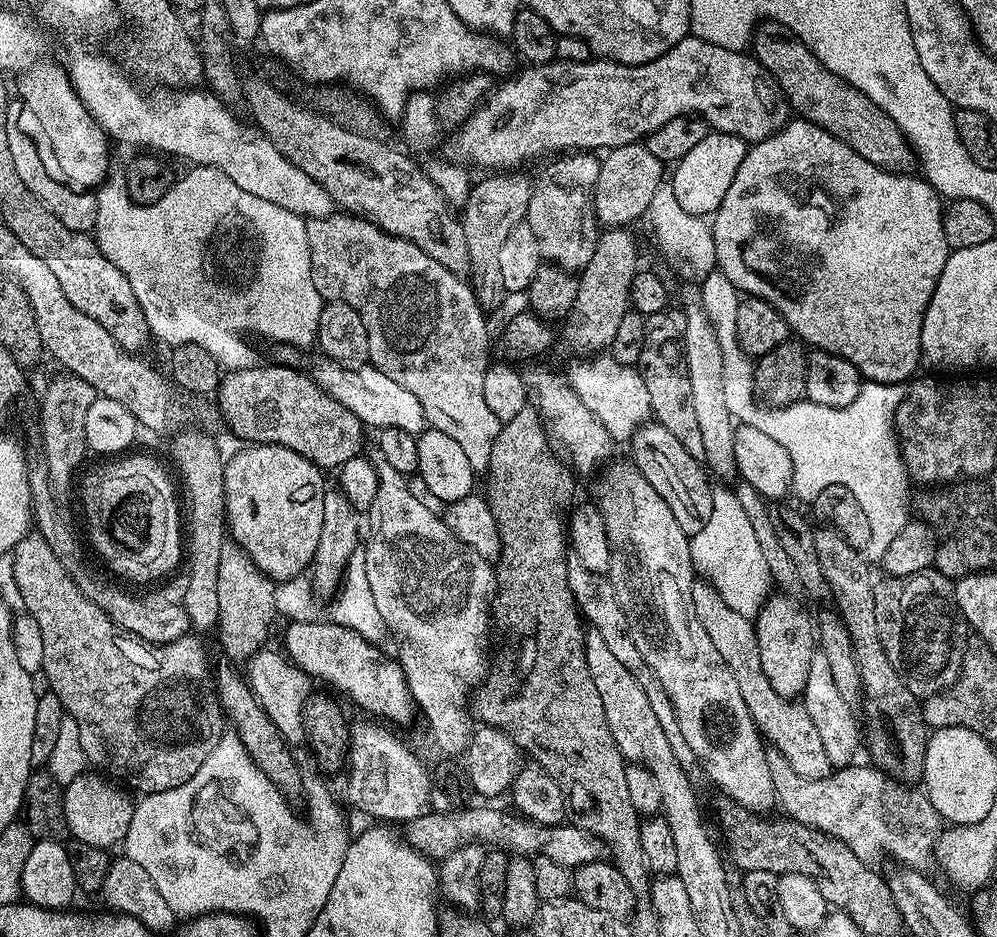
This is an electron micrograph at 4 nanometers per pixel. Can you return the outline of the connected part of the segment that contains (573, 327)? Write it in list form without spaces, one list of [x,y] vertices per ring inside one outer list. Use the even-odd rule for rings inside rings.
[[[624,226],[601,231],[594,254],[579,275],[578,294],[564,328],[564,340],[574,351],[580,352],[576,354],[600,354],[611,349],[614,334],[618,334],[618,326],[630,310],[632,283],[641,264],[640,248],[628,232],[631,231]]]

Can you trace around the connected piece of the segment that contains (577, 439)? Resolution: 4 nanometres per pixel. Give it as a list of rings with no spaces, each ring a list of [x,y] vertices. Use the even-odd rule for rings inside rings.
[[[544,368],[525,371],[523,378],[528,385],[531,407],[540,413],[540,421],[544,423],[544,433],[548,436],[551,451],[571,465],[577,473],[592,472],[596,467],[599,469],[609,459],[607,456],[614,447],[612,435],[606,430],[606,426],[602,426],[602,422],[598,422],[594,414],[590,414],[590,410],[586,410],[567,379],[561,373],[559,376],[558,373],[547,372]]]

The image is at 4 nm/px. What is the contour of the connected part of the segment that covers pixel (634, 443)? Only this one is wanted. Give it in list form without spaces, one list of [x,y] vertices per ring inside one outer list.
[[[655,422],[641,424],[631,438],[630,447],[636,469],[647,478],[650,486],[654,486],[654,490],[658,490],[658,494],[662,494],[674,518],[678,518],[678,526],[682,526],[687,536],[694,537],[706,525],[712,506],[714,484],[708,481],[709,473],[705,465],[694,459],[686,446],[682,446],[682,442],[678,442],[678,438],[666,430],[666,426]]]

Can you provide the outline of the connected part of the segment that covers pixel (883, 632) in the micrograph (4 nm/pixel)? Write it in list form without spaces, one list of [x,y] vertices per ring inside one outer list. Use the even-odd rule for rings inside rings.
[[[929,566],[924,568],[921,572],[915,572],[909,576],[889,576],[885,575],[877,583],[874,590],[874,618],[878,618],[878,634],[882,638],[882,646],[886,650],[886,654],[890,658],[890,662],[894,666],[894,670],[898,670],[898,674],[904,679],[904,684],[911,690],[918,698],[927,698],[932,696],[936,692],[943,692],[949,685],[960,677],[960,671],[964,665],[964,649],[966,647],[966,625],[964,618],[960,614],[960,607],[956,604],[956,589],[953,581],[947,576],[943,576],[942,573],[936,571],[935,567]]]

